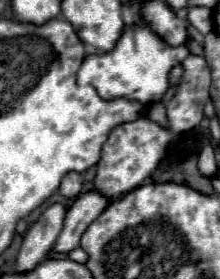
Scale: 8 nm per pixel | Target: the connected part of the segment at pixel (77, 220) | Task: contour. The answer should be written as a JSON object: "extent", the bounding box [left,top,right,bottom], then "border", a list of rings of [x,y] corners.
{"extent":[54,189,110,253],"border":[[[98,189],[78,195],[66,213],[64,229],[62,229],[54,249],[62,251],[62,253],[76,249],[80,245],[80,237],[86,231],[86,227],[108,207],[108,203],[110,203],[110,197],[102,197],[102,193],[98,193]]]}

